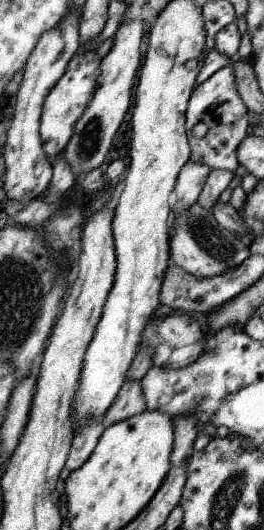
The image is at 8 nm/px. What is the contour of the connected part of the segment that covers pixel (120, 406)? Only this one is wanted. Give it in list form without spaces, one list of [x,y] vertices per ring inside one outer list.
[[[125,381],[119,389],[115,400],[104,414],[102,423],[105,428],[141,414],[148,408],[140,381]]]

